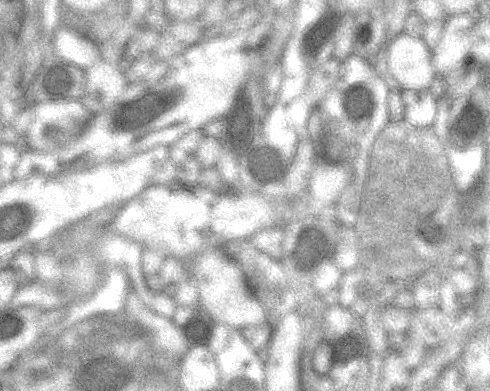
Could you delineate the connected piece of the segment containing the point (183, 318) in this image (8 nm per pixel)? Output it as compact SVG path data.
M200 302L190 306L176 306L173 322L188 348L207 347L217 323Z

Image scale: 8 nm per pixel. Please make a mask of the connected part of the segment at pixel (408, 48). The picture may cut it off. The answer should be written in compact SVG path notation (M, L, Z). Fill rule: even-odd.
M401 33L388 42L388 73L402 89L428 90L436 75L431 52L422 38Z

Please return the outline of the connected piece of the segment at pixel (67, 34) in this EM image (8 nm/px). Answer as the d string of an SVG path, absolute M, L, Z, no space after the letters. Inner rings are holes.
M58 27L51 36L53 54L86 70L101 59L100 46L88 38Z

